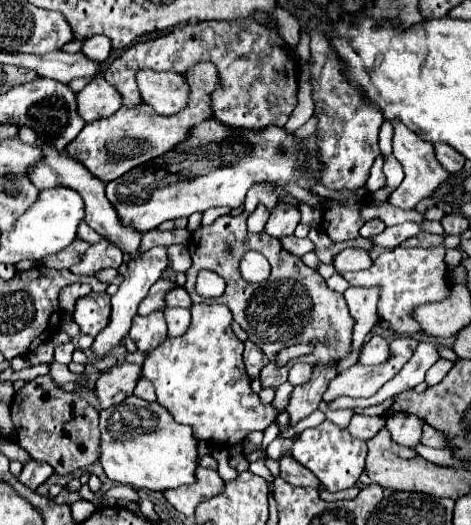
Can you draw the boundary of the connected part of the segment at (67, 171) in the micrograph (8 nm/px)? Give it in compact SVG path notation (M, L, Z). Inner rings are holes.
M42 144L42 160L40 164L32 166L28 172L26 172L28 178L32 178L32 184L38 188L38 190L48 190L48 188L54 188L54 186L66 186L66 188L72 188L74 192L78 192L84 200L84 210L86 210L86 224L96 230L102 238L110 240L112 244L116 244L122 252L130 252L134 258L140 256L138 252L138 244L140 244L140 238L142 234L136 232L134 228L130 226L122 226L116 210L112 208L112 204L108 202L108 198L104 196L104 184L100 184L100 180L96 180L96 176L92 176L84 164L80 164L76 158L68 156L66 152L60 152L58 148L48 148L48 144Z

